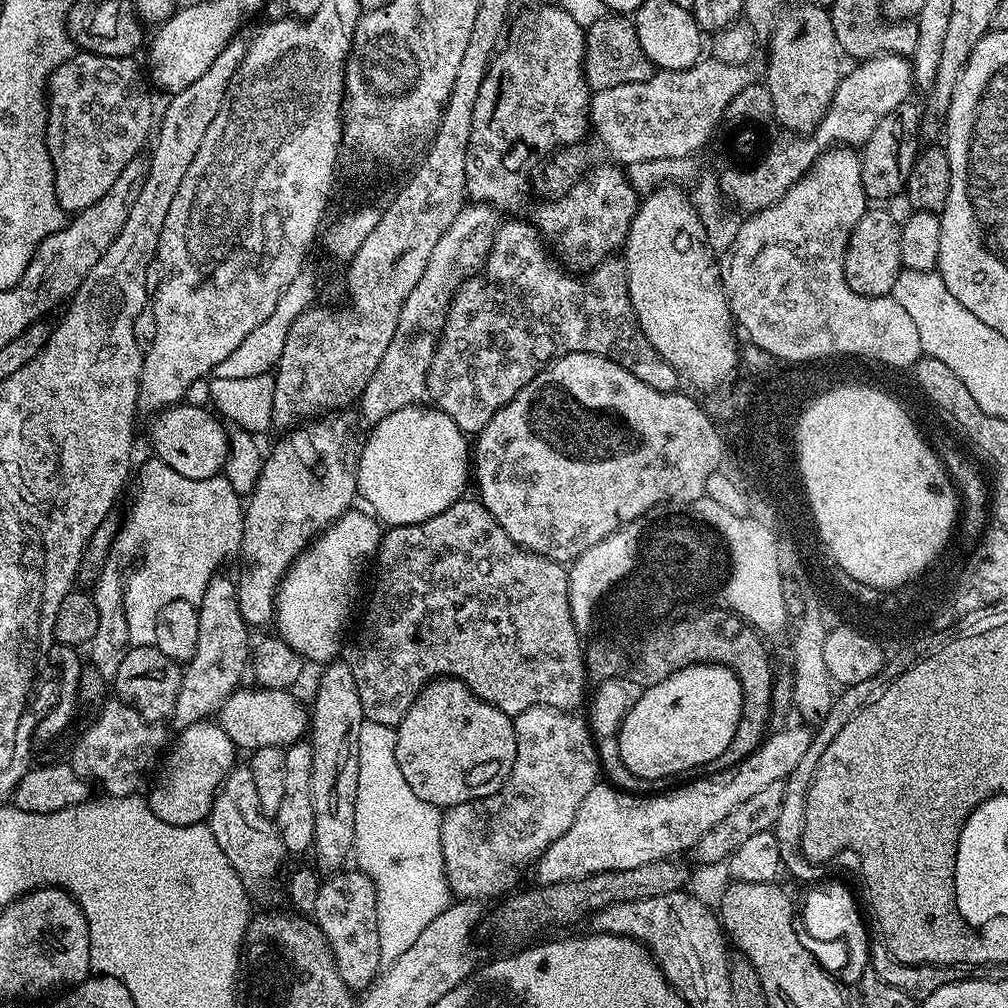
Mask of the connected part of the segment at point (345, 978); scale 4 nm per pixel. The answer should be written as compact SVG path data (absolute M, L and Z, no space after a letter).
M337 871L321 883L318 900L311 915L314 917L314 923L319 926L326 938L328 951L332 953L334 962L338 966L338 974L342 974L342 982L346 982L346 986L352 989L353 993L360 994L372 987L376 977L382 971L378 946L378 898L374 882L365 872L348 871Z

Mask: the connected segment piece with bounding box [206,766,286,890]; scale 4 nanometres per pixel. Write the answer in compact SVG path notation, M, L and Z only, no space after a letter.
M233 767L225 776L223 784L216 789L206 823L218 846L222 846L222 854L230 858L230 866L234 866L249 889L255 890L266 887L279 874L286 849L273 817L262 814L262 806L258 806L258 793L254 787L251 767L240 767Z

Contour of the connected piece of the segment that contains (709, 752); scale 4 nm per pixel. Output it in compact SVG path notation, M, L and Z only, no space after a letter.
M692 664L686 666L666 678L662 678L662 682L643 689L641 696L634 703L633 709L626 714L625 720L621 724L619 734L620 762L626 766L626 770L630 770L630 774L634 774L639 780L655 780L657 782L663 782L667 776L676 776L679 772L688 772L691 768L703 769L704 765L712 764L714 758L718 758L722 754L722 750L726 750L726 746L730 746L742 713L744 713L744 687L740 684L740 678L735 667L728 667L725 664Z

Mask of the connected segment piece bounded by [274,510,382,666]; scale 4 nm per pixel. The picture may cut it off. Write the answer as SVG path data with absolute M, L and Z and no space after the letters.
M356 511L342 513L329 528L325 528L292 563L292 567L284 575L280 589L276 591L275 631L280 639L285 640L305 661L312 663L313 660L314 663L320 664L319 666L327 665L341 655L343 628L348 624L348 615L352 612L352 603L355 602L356 591L360 588L360 575L364 572L364 563L367 560L369 563L375 557L376 549L380 546L381 525L367 511Z

